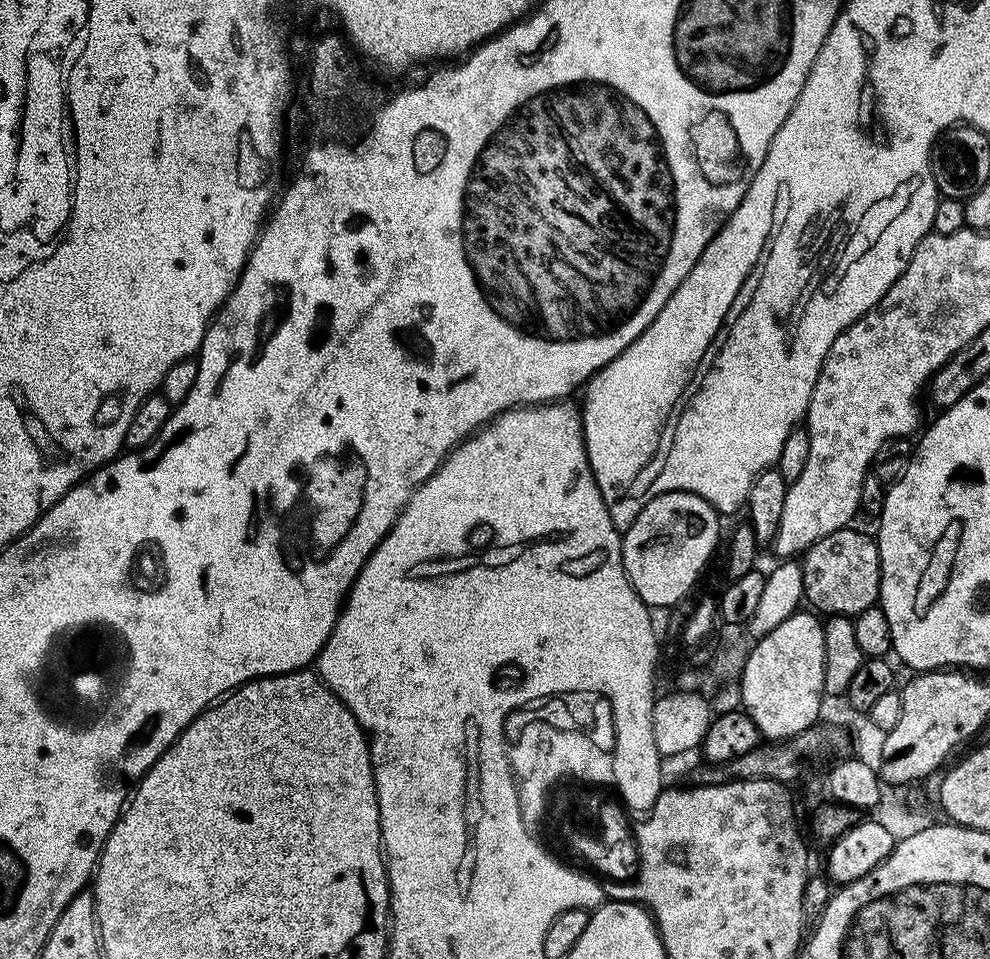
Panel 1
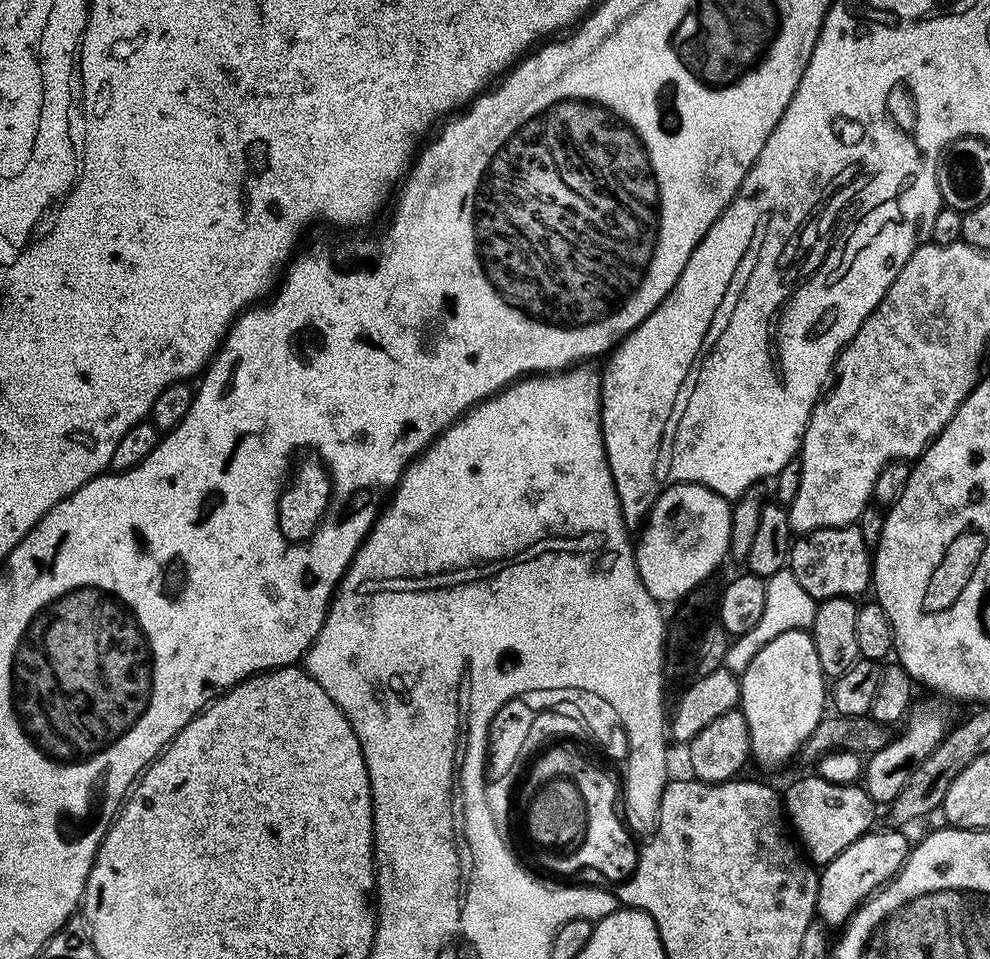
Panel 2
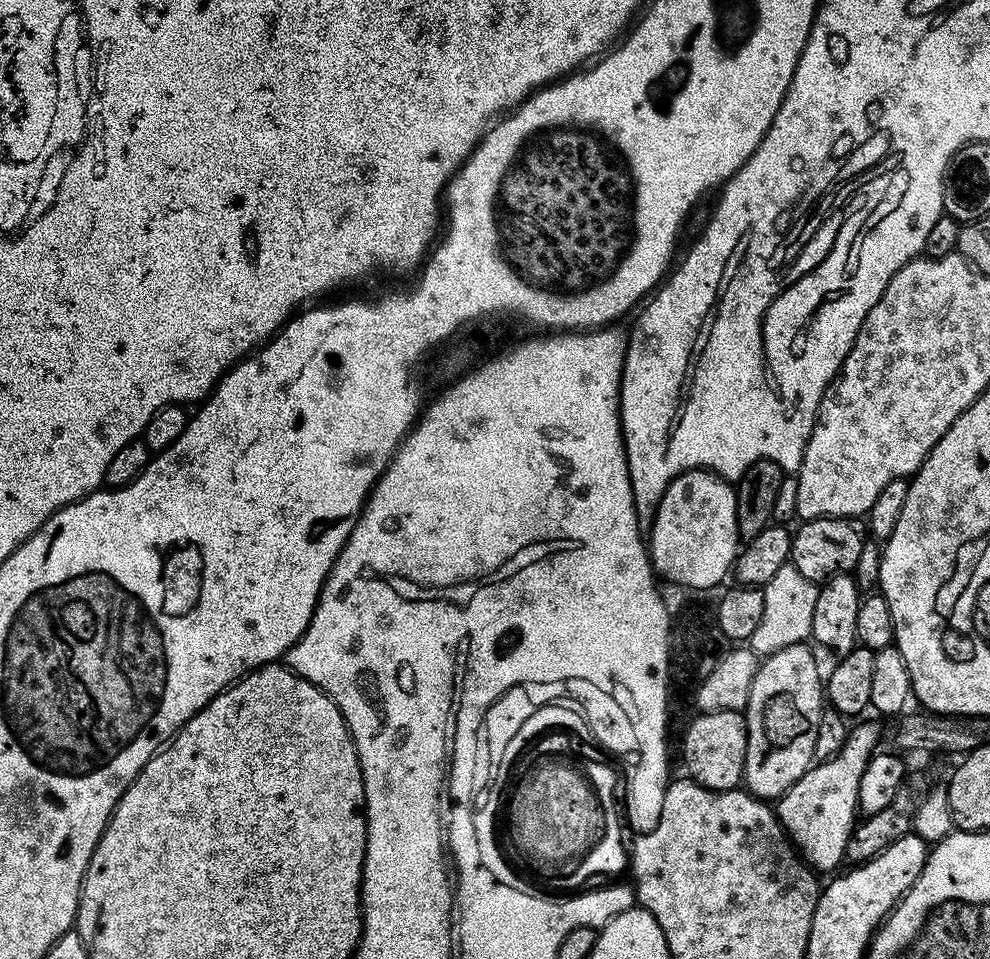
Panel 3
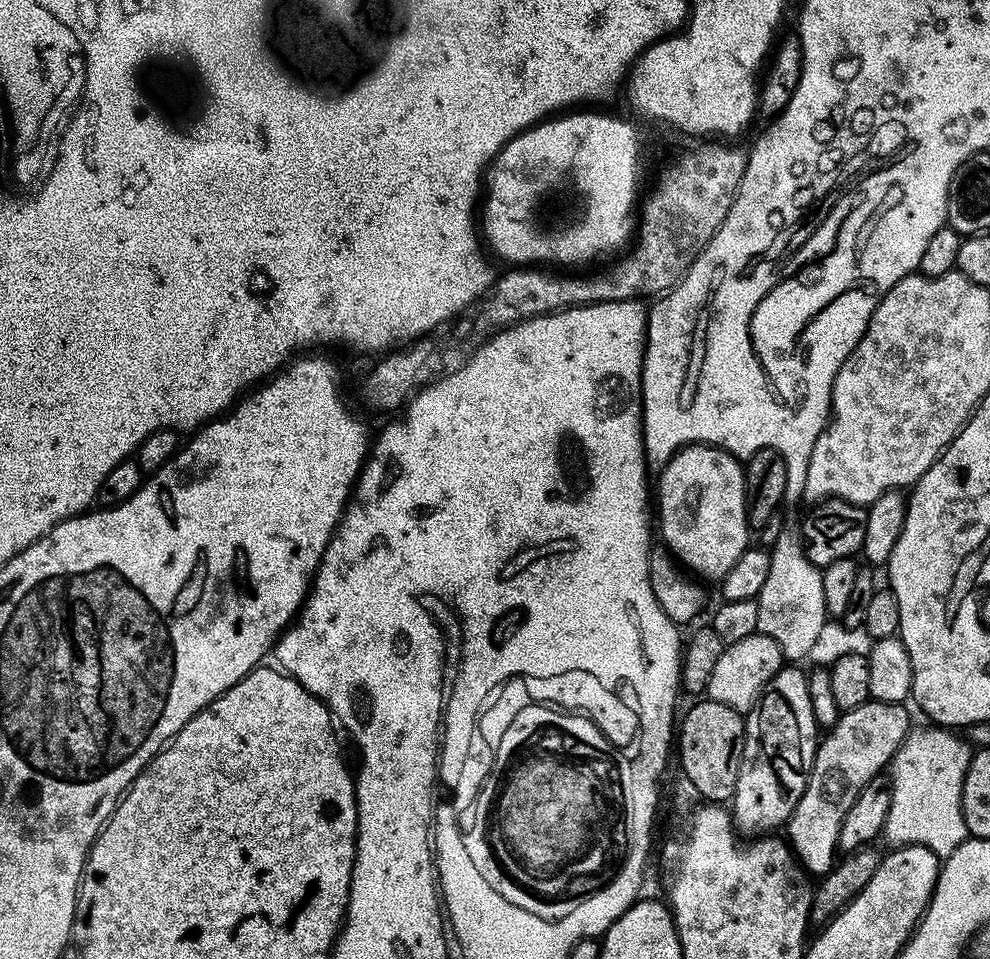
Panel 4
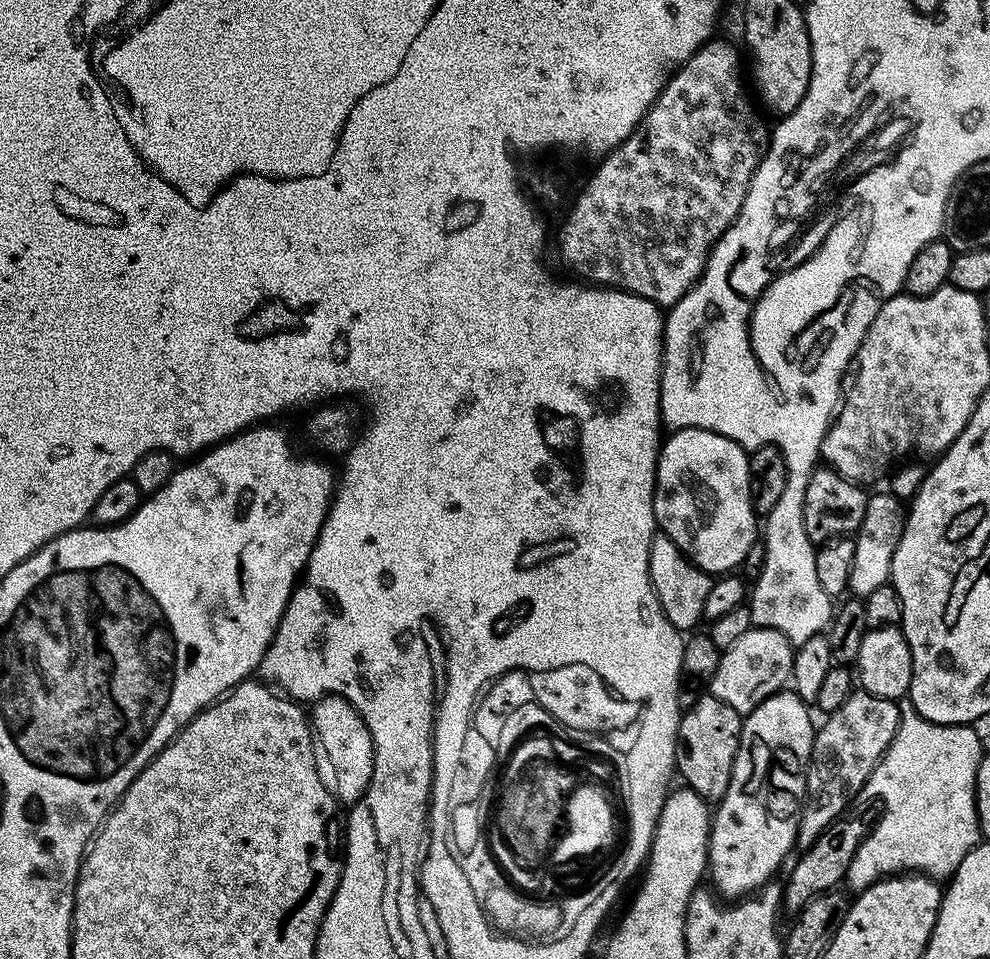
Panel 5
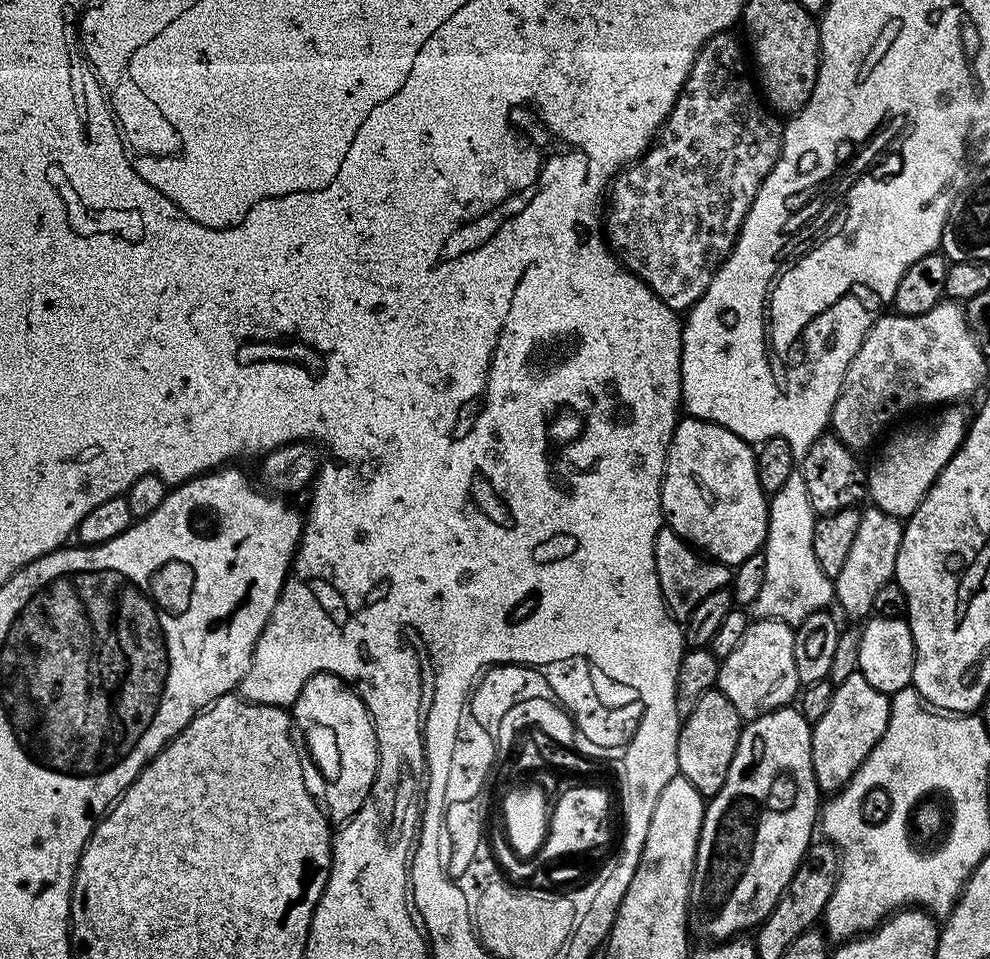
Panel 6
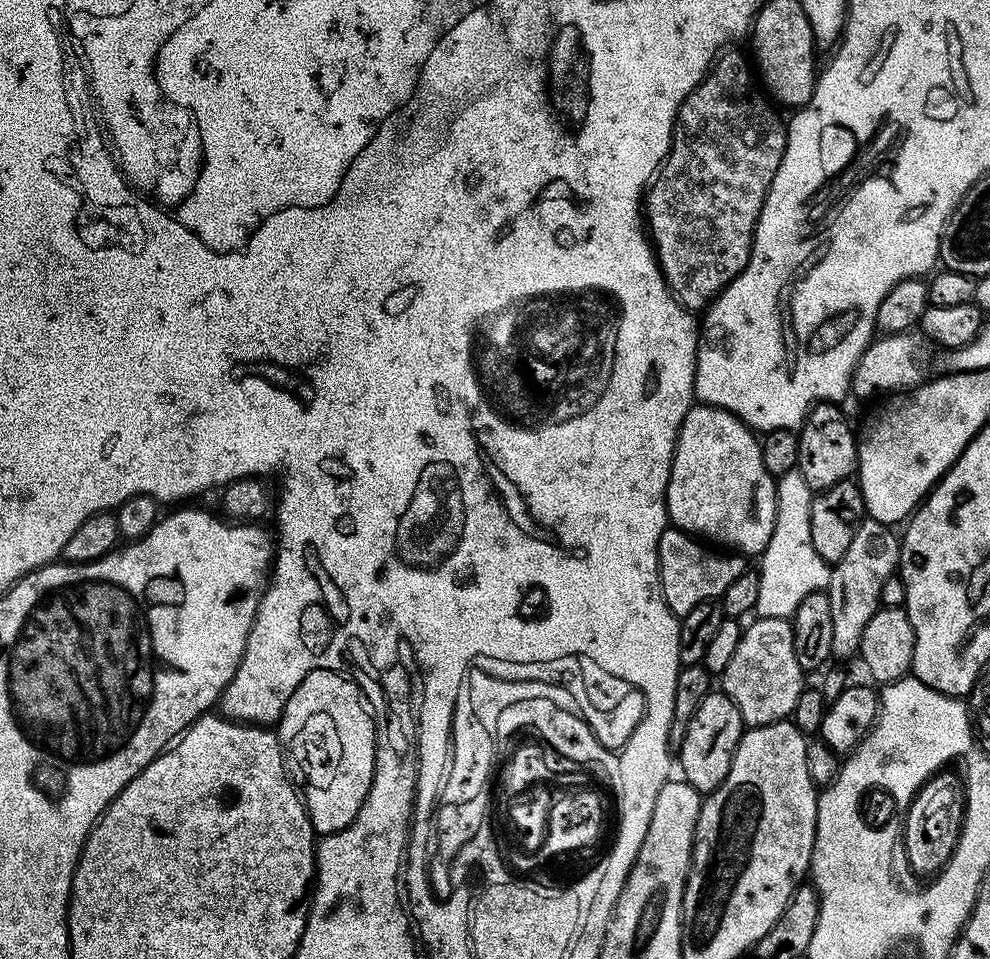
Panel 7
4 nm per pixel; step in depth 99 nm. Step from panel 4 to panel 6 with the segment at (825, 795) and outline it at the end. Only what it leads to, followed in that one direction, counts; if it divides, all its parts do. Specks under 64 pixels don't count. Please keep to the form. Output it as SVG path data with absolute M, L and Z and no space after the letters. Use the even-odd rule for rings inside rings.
M859 670L850 674L841 684L833 687L830 706L826 706L826 714L822 714L822 718L818 718L812 724L810 758L812 759L812 773L816 779L816 787L821 793L835 794L848 785L848 779L855 774L858 766L862 764L870 750L880 741L888 725L889 712L889 693L874 690L874 686L870 686L870 682L866 682L866 678L862 678Z

